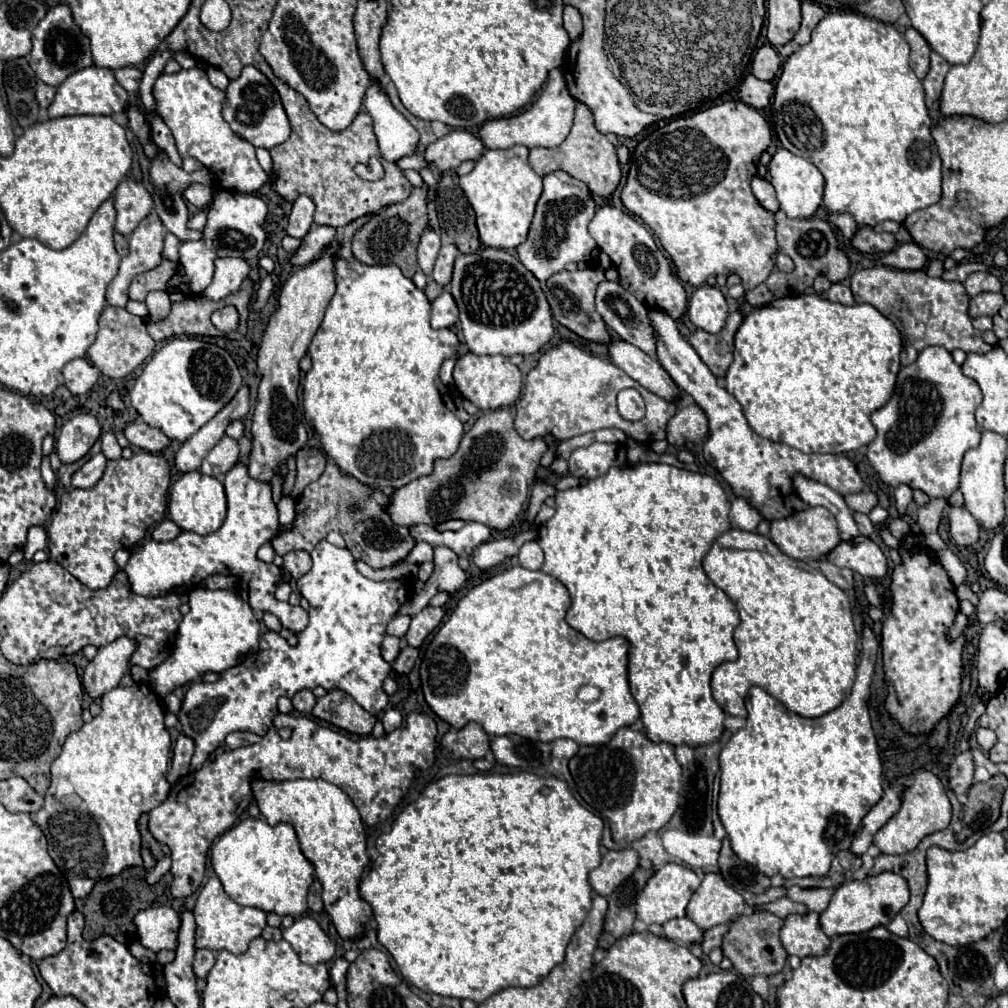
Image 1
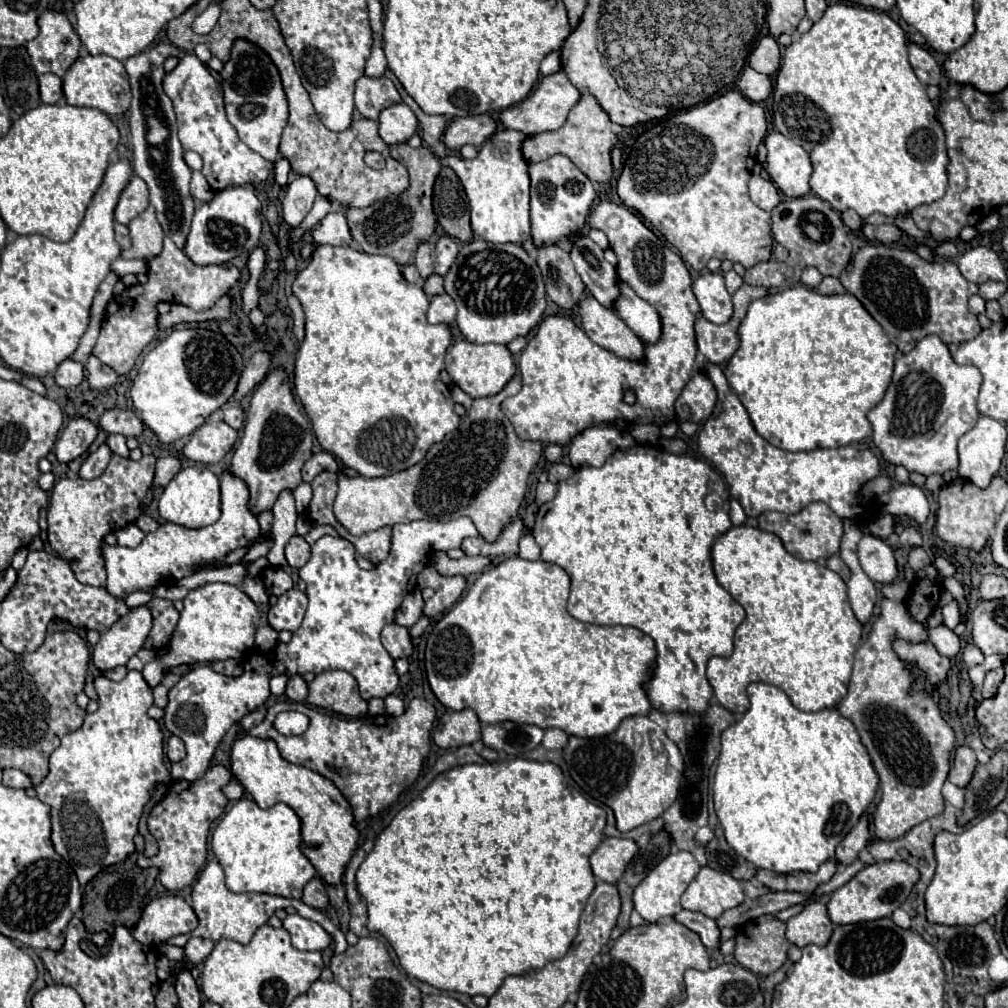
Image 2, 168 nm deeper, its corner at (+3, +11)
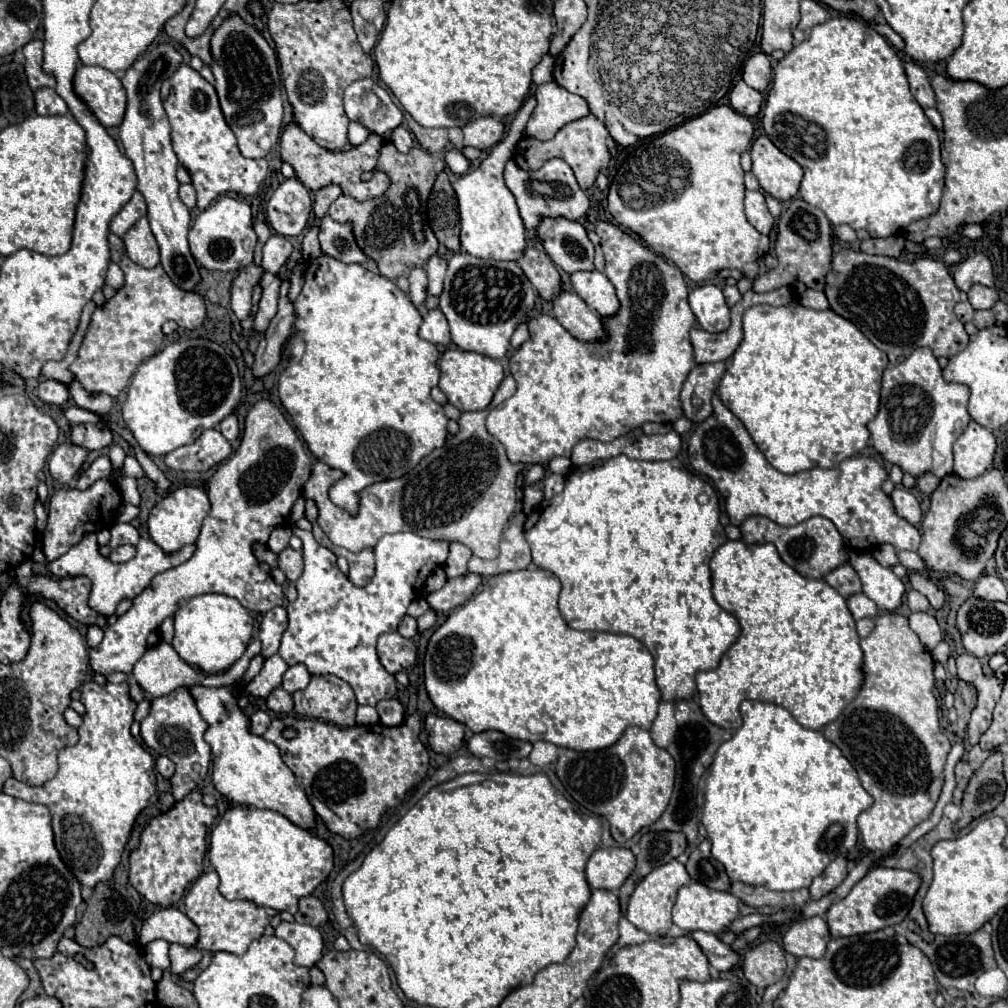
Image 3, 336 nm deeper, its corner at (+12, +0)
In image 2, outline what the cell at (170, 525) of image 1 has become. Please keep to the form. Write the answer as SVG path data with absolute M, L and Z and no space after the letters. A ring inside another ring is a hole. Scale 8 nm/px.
M142 513L142 515L134 521L134 525L140 527L144 533L148 533L148 531L156 531L156 529L158 529L158 523L156 523L150 515L146 515L146 513Z

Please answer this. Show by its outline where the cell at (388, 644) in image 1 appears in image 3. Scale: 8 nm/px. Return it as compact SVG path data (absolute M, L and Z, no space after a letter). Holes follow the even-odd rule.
M397 632L381 634L377 640L377 654L381 664L389 674L397 674L409 668L417 658L417 648L413 640L399 636Z

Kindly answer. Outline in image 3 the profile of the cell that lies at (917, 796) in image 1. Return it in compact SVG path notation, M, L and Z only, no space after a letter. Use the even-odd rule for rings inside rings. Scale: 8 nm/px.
M893 612L877 616L873 632L861 640L861 650L863 686L855 700L849 702L847 708L823 728L823 734L827 740L839 746L843 756L857 770L863 788L873 796L871 808L861 812L857 826L865 848L885 854L919 822L931 816L943 788L943 766L951 744L939 728L937 700L933 696L933 658L919 642L917 634L909 628L907 618Z

